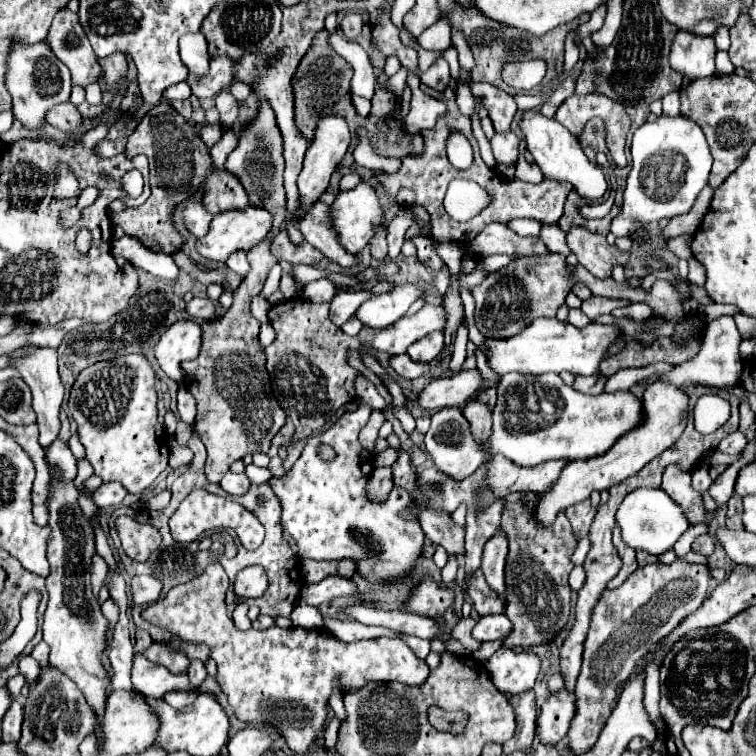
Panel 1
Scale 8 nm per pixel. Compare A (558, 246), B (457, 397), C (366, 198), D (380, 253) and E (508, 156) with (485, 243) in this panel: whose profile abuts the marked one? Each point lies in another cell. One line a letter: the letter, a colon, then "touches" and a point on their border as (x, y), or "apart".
A: touches (544, 242)
B: apart
C: apart
D: apart
E: apart

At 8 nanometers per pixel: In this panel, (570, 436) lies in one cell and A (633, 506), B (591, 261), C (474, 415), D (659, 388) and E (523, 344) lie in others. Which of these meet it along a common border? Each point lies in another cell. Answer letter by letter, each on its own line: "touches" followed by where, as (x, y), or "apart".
A: apart
B: apart
C: touches (491, 429)
D: touches (619, 438)
E: touches (529, 374)

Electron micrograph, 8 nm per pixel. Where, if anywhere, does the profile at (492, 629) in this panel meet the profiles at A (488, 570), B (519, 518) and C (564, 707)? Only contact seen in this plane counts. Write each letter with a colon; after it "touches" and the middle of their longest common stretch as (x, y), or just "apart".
A: apart
B: touches (510, 622)
C: apart

